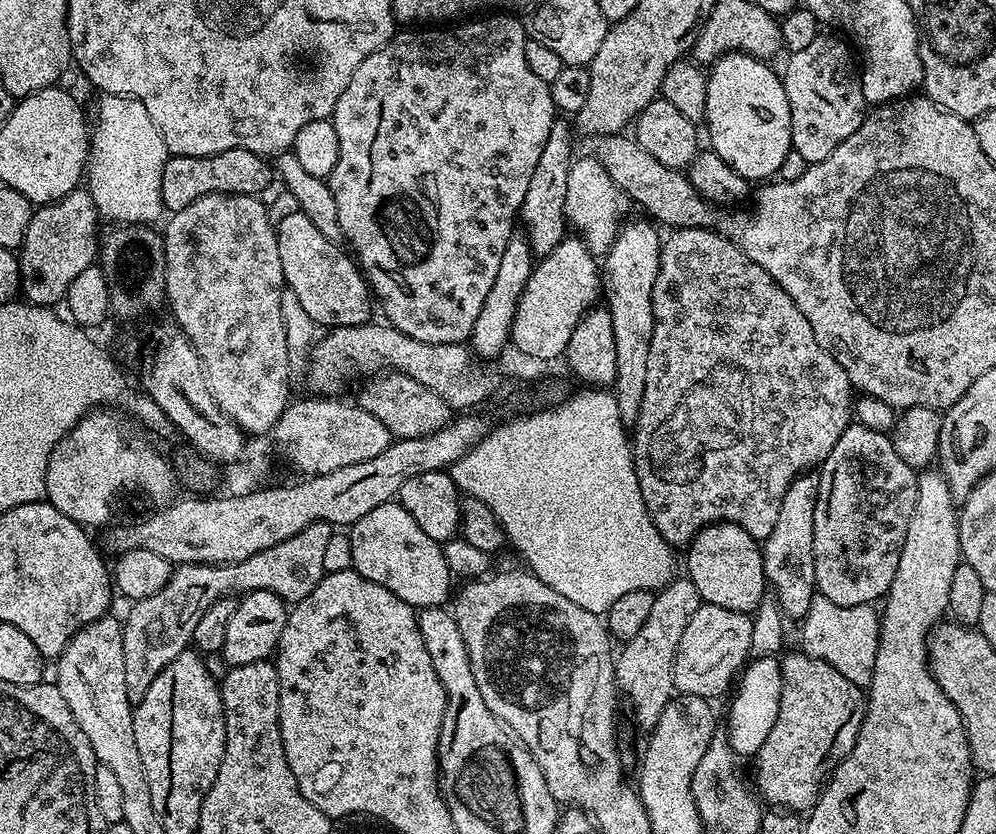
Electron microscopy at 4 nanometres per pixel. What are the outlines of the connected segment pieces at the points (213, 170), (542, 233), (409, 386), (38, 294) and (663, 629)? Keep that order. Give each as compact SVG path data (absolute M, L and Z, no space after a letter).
M231 148L213 156L169 155L162 170L162 202L169 213L190 206L211 192L232 192L236 196L259 197L274 184L274 168L265 157L245 148Z
M557 118L550 126L550 138L546 138L546 146L542 146L542 155L538 157L538 166L534 166L534 174L530 178L530 186L526 186L526 198L522 198L522 206L518 213L519 223L524 223L523 235L528 237L528 245L532 248L533 257L543 258L554 250L566 238L566 182L574 163L572 156L572 136L574 128L564 118Z
M389 372L373 375L359 385L358 403L362 410L374 414L382 426L392 433L393 437L410 440L419 436L434 434L442 430L453 419L453 409L449 408L434 390L422 386L422 382L414 382L412 376L404 372Z
M78 186L53 204L41 204L33 211L30 226L26 230L26 238L18 249L20 262L20 287L27 303L41 306L56 306L63 301L70 290L70 282L82 274L82 270L93 267L98 256L98 232L96 236L96 220L98 213L94 198L87 187Z
M673 578L656 592L654 606L650 609L642 630L634 634L634 638L619 649L615 657L616 686L628 699L632 707L632 716L636 724L645 730L655 727L662 715L662 710L674 697L674 658L678 650L678 642L682 642L682 634L700 609L702 601L698 594L698 586L687 578Z

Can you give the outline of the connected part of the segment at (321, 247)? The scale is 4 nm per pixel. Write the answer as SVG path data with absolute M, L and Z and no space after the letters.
M292 210L289 216L284 216L275 225L276 237L278 238L278 258L282 258L282 274L284 275L284 282L287 291L290 293L294 299L300 303L300 308L313 320L316 324L325 324L323 327L325 329L331 330L334 328L349 328L350 326L358 326L359 324L369 323L373 319L372 316L372 304L374 308L374 300L370 295L370 285L364 278L364 273L360 271L355 259L347 251L343 252L339 247L341 246L335 240L327 240L324 235L318 230L318 226L314 226L314 222L310 222L310 218L306 218L306 214L299 210Z

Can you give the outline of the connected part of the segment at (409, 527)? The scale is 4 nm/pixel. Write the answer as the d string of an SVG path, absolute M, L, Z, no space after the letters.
M398 502L377 506L366 518L358 518L358 522L351 525L350 535L352 567L362 578L386 586L386 590L398 594L402 602L417 610L439 608L449 603L454 572L444 557L443 547L430 538L430 534L424 533L422 526L418 526Z

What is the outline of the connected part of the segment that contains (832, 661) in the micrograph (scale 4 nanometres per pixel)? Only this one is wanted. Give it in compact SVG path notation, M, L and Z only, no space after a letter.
M818 594L810 602L802 627L799 647L807 656L825 660L842 678L850 678L850 682L867 689L880 641L880 612L873 605L838 606L838 602L830 602L830 598Z

